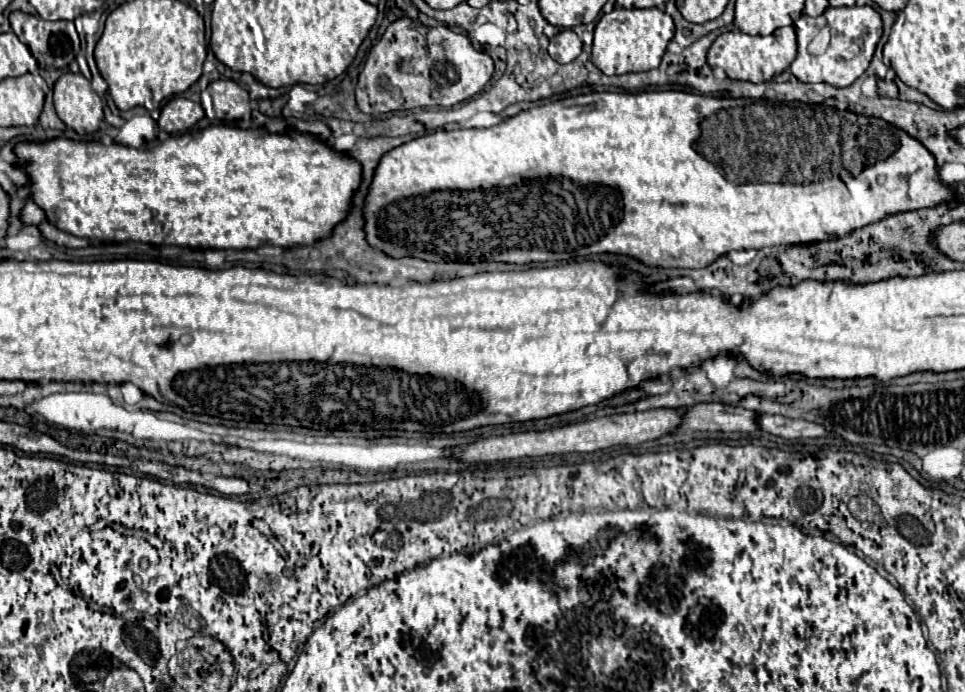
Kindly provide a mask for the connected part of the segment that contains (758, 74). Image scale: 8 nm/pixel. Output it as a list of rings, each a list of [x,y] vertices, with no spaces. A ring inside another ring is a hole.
[[[793,26],[775,30],[771,36],[749,36],[743,32],[725,32],[715,38],[707,52],[707,64],[711,68],[723,68],[731,80],[747,82],[769,82],[773,76],[785,72],[797,56],[797,42]]]

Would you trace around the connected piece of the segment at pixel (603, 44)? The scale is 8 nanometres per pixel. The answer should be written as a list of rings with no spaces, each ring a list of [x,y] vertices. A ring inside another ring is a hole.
[[[615,8],[611,14],[603,14],[595,26],[593,64],[607,76],[647,72],[659,68],[661,56],[665,54],[673,34],[675,34],[673,18],[661,12],[659,8],[647,8],[647,10]]]

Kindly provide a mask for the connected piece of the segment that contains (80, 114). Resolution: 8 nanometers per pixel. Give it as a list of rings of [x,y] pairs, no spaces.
[[[63,74],[53,88],[55,110],[79,136],[93,134],[103,122],[103,102],[83,74]]]

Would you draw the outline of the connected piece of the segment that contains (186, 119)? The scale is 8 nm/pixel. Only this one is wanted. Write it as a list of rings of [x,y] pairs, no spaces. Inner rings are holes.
[[[171,98],[161,108],[161,118],[157,120],[157,124],[159,130],[167,134],[175,134],[193,128],[203,116],[205,112],[199,102],[193,102],[189,98]]]

